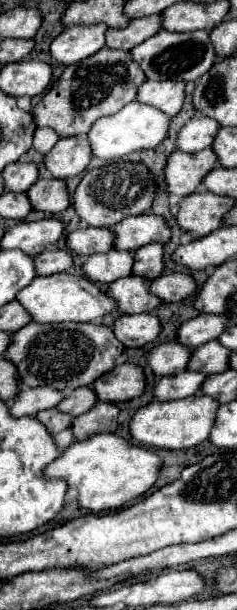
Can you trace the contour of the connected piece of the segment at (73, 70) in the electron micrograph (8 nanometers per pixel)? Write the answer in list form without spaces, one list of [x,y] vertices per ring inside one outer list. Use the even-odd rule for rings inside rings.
[[[101,48],[95,56],[89,56],[77,64],[71,64],[63,70],[63,74],[51,84],[41,102],[31,110],[31,116],[37,128],[49,126],[61,138],[87,134],[91,124],[97,118],[111,116],[121,110],[121,106],[129,104],[137,96],[139,84],[145,80],[145,74],[131,60],[129,52],[117,52],[109,48]]]

